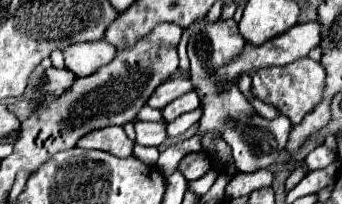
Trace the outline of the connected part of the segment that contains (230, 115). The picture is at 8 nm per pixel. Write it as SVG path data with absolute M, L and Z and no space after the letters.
M200 18L198 22L194 22L190 26L190 42L188 42L188 58L190 58L190 78L194 82L194 90L200 98L200 106L202 106L202 118L200 118L200 128L194 136L202 136L202 132L214 132L218 130L218 134L222 136L222 140L226 140L226 144L232 148L232 154L234 154L234 162L236 162L236 168L244 174L252 174L256 170L264 169L272 166L280 152L286 148L286 142L288 142L288 134L292 130L292 124L290 120L284 116L284 114L278 114L274 120L266 120L264 116L260 116L254 106L248 102L248 98L240 92L238 88L238 82L236 80L228 80L228 78L216 78L212 72L216 72L220 66L226 66L228 62L232 62L236 56L242 54L244 46L246 46L246 40L240 36L238 32L238 24L234 20L228 19L226 22L218 20L214 24L206 24L206 18Z

